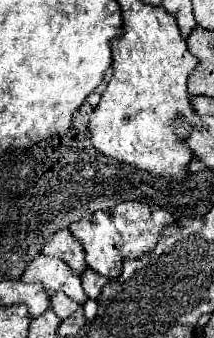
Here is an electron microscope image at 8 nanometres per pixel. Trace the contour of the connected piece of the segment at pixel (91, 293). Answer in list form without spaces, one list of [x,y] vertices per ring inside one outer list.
[[[87,268],[87,270],[81,274],[81,282],[83,282],[83,290],[85,290],[85,294],[87,294],[89,298],[95,300],[95,298],[99,296],[101,288],[105,286],[105,282],[109,282],[109,280],[107,280],[105,276],[93,272],[91,268]]]

